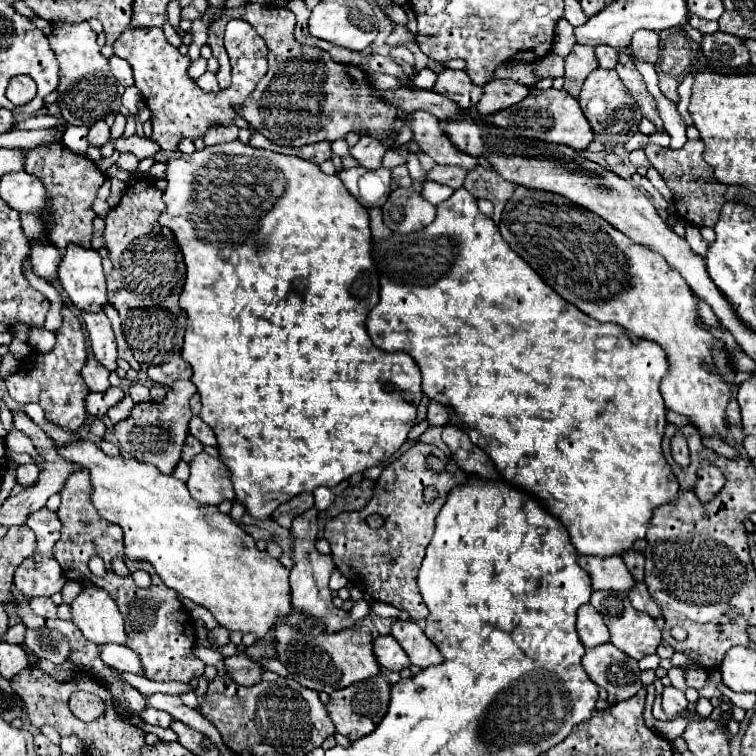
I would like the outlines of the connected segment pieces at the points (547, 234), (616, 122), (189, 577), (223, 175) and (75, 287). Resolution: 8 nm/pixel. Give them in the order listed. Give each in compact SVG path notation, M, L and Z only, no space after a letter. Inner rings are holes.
M517 186L515 194L507 202L501 216L499 230L501 230L501 236L507 240L507 244L519 256L525 262L529 262L529 266L559 296L575 304L581 312L585 312L587 316L599 322L621 324L625 330L633 332L635 336L653 340L659 346L663 346L663 350L667 352L671 370L661 382L661 394L669 410L677 414L685 414L703 436L717 434L723 438L729 432L727 404L729 404L731 392L735 386L739 386L749 378L749 373L736 372L733 382L725 382L723 376L715 372L715 362L711 360L711 344L721 344L721 340L717 340L707 328L703 328L695 294L685 284L681 274L667 266L661 254L635 244L623 232L615 230L611 224L607 224L593 212L581 206L575 206L563 196L543 192L543 190L523 188L523 186Z
M597 68L595 72L591 72L581 88L579 102L595 132L637 132L639 122L643 118L641 112L637 110L635 100L631 98L615 70Z
M91 440L59 446L59 452L73 464L79 464L91 472L93 506L105 520L123 528L125 556L131 560L151 562L155 572L169 588L177 590L195 604L205 606L223 628L255 634L263 640L277 622L283 622L289 616L289 570L281 564L281 560L259 550L255 540L237 522L233 522L229 514L221 514L217 506L195 502L185 482L161 474L155 466L143 464L135 458L109 458Z
M239 140L229 144L207 146L205 150L197 150L191 156L171 158L167 162L167 190L163 200L167 210L159 216L159 224L167 226L175 232L177 244L181 246L185 264L187 264L187 280L179 298L179 306L187 312L187 332L181 356L191 364L193 378L191 382L197 386L201 396L201 420L207 422L219 442L221 462L231 470L231 480L235 486L237 500L245 504L245 508L255 518L271 518L273 510L293 498L299 492L313 492L319 486L333 488L339 482L347 480L353 474L365 472L381 462L385 462L401 444L407 440L407 434L417 424L417 406L421 402L421 372L415 360L405 352L383 352L373 346L365 320L367 312L375 308L379 302L379 274L375 272L375 262L371 260L371 226L369 226L369 210L361 206L349 190L343 186L337 174L327 176L319 170L319 166L299 158L285 156L263 148L253 148L249 144L241 144ZM371 448L383 450L375 452L375 460L371 456Z
M69 244L59 264L59 282L81 310L99 312L107 304L101 256L93 248Z

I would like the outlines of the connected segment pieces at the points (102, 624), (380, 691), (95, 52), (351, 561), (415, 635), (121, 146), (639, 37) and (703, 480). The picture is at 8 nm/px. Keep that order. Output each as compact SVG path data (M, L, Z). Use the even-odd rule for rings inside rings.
M85 588L71 604L73 622L93 644L127 644L123 618L113 598L99 588Z
M381 674L373 680L365 680L365 682L359 682L359 684L353 684L349 688L335 692L331 696L331 702L327 704L327 710L337 732L347 736L351 742L355 742L375 730L375 726L385 716L387 706L389 706L389 680Z
M53 24L53 34L49 40L61 68L57 88L61 92L57 98L61 116L73 126L93 126L97 120L117 114L125 88L111 76L107 60L99 52L101 48L97 44L97 34L89 28L89 24Z
M417 442L407 452L403 452L395 462L383 468L375 494L371 502L359 512L341 512L325 524L325 538L331 544L331 556L335 560L337 570L357 588L365 590L373 600L387 602L399 610L407 610L413 620L427 618L429 610L419 594L415 584L421 560L425 556L425 548L433 534L435 516L439 514L445 496L457 486L465 482L465 472L459 470L453 458L447 458L443 450L433 444ZM435 454L441 460L447 460L447 472L435 474L425 466L425 456ZM435 486L439 496L433 502L423 500L423 488ZM369 514L381 514L385 524L377 530L369 528L365 518Z
M395 620L391 626L391 636L405 650L413 666L427 668L427 666L443 662L443 656L439 654L435 644L425 636L425 632L415 622Z
M131 136L131 138L117 138L115 142L115 150L119 152L133 152L139 160L147 158L147 156L155 156L161 148L159 144L155 144L155 140L149 140L145 136Z
M639 30L635 32L631 40L631 50L637 60L655 64L659 60L659 34L651 30Z
M708 462L703 463L703 468L699 470L699 478L695 484L695 492L703 502L709 502L721 488L725 485L725 476L721 469Z

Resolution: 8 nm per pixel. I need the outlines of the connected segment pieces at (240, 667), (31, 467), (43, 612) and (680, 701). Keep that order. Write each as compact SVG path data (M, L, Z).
M245 652L227 656L225 668L227 668L227 674L231 676L231 680L235 680L235 684L241 684L241 686L257 684L261 680L261 672L263 672L263 668L259 664L255 664Z
M25 464L25 466L17 466L17 482L23 486L31 486L35 484L39 476L39 468L35 464Z
M31 598L29 600L33 612L37 616L43 616L43 618L57 618L57 606L53 604L51 598Z
M667 686L667 688L663 690L661 698L663 698L663 710L665 710L665 714L667 714L669 718L673 718L673 716L679 714L681 710L685 710L687 704L689 704L687 698L685 698L685 694L683 694L681 690L673 688L673 686Z

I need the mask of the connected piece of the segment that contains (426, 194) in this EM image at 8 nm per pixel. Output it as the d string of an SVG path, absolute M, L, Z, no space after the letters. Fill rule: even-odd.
M425 182L425 184L423 184L423 190L421 190L421 196L423 196L427 202L431 202L433 206L437 206L437 204L443 202L443 200L447 200L451 194L453 194L451 188L447 188L447 186L443 186L443 184L437 184L437 182Z

